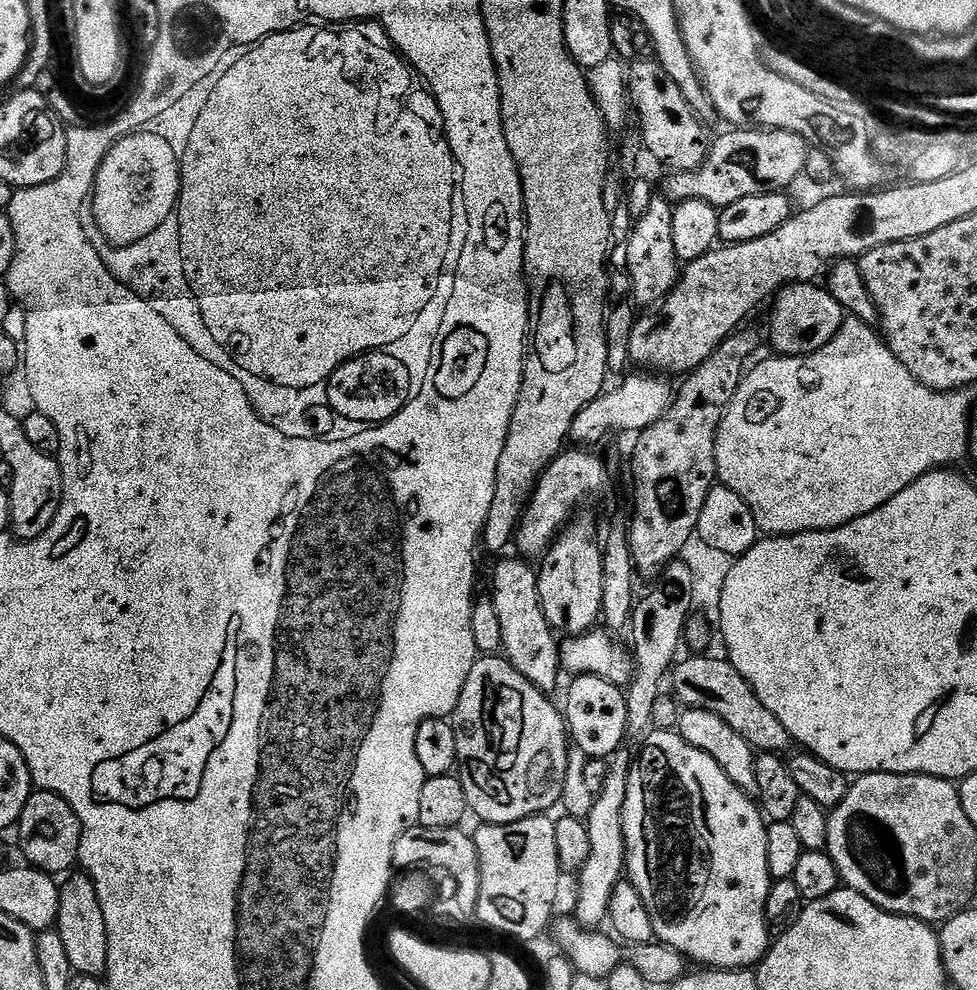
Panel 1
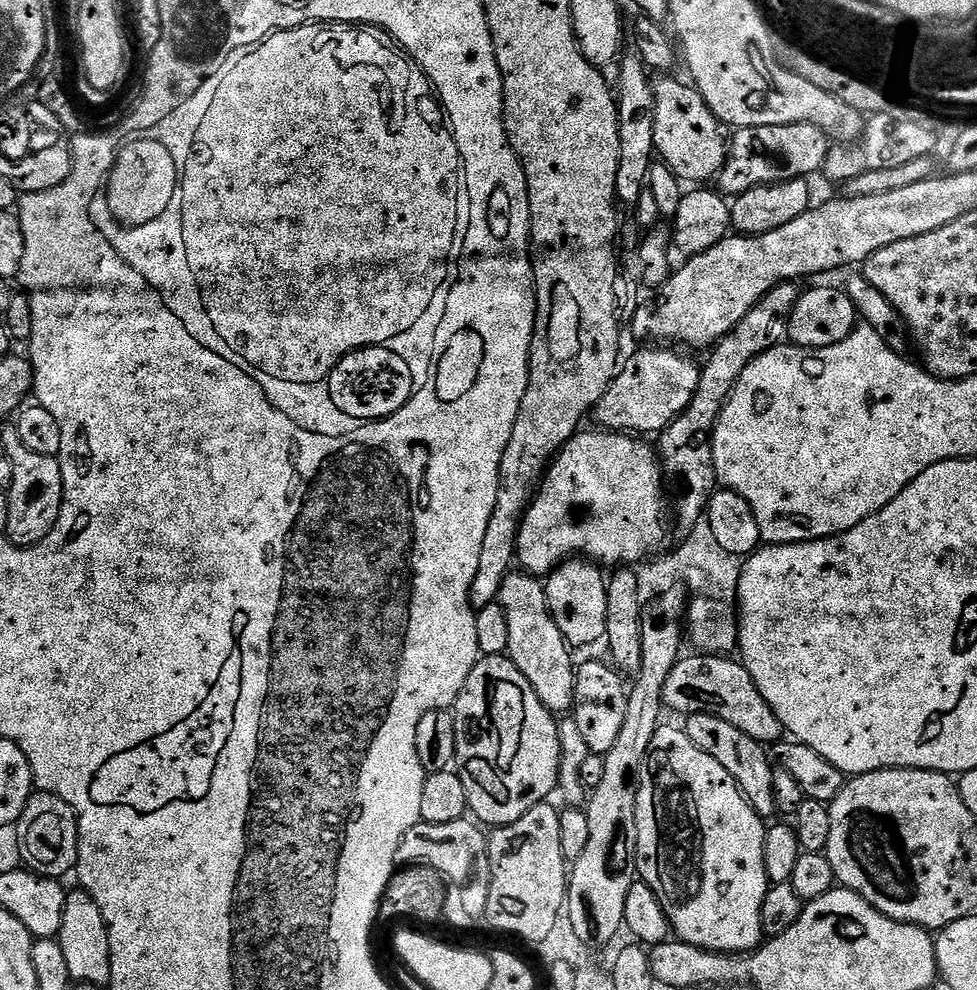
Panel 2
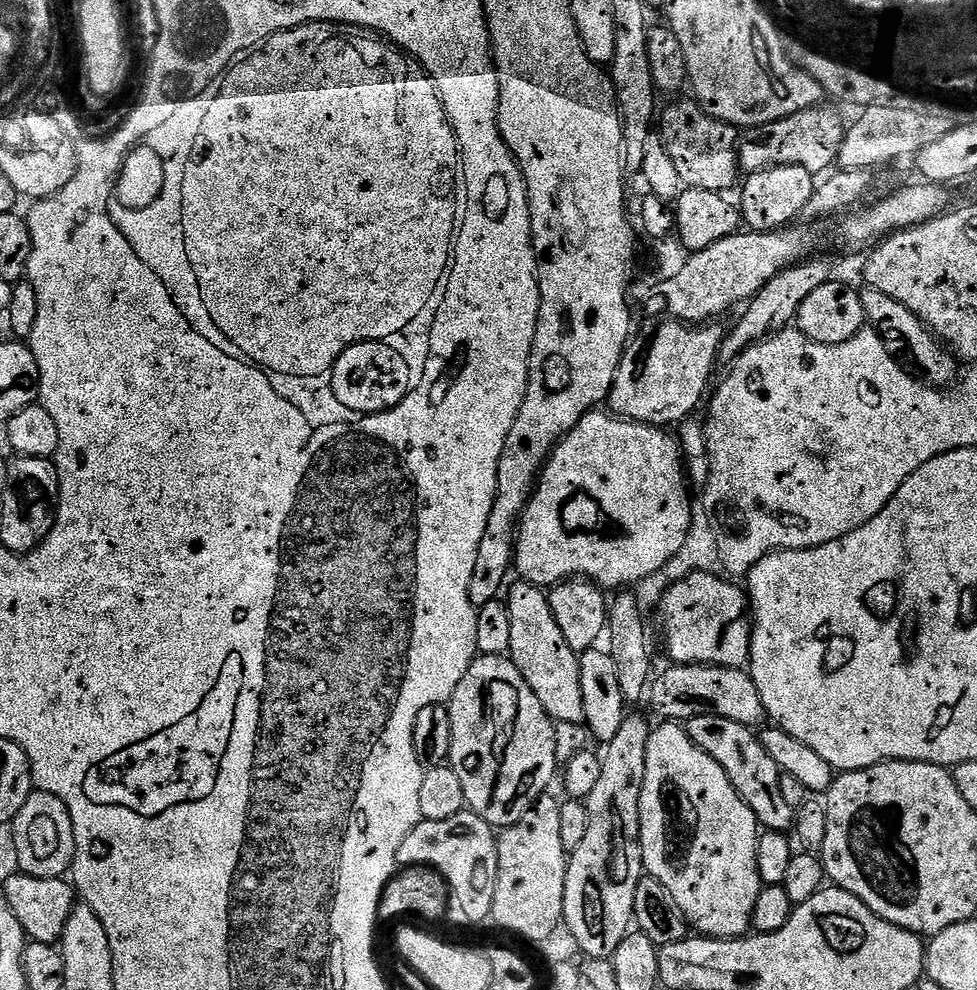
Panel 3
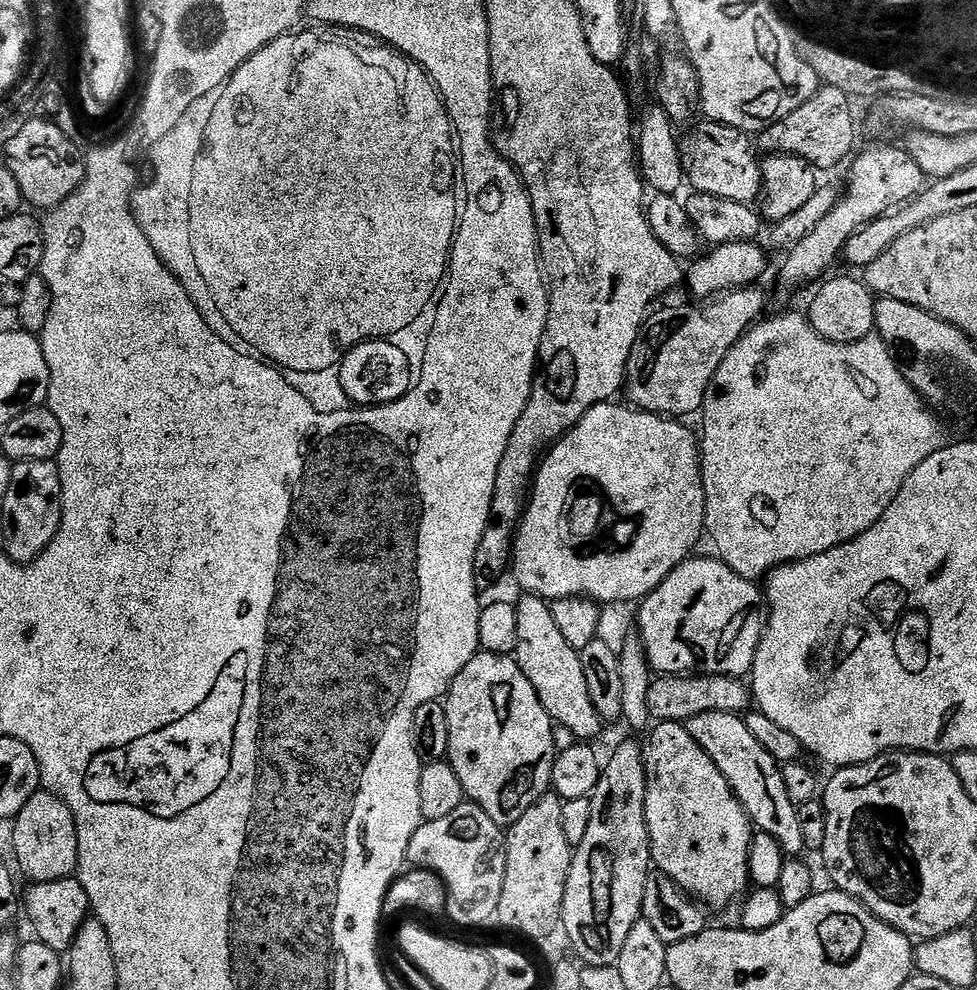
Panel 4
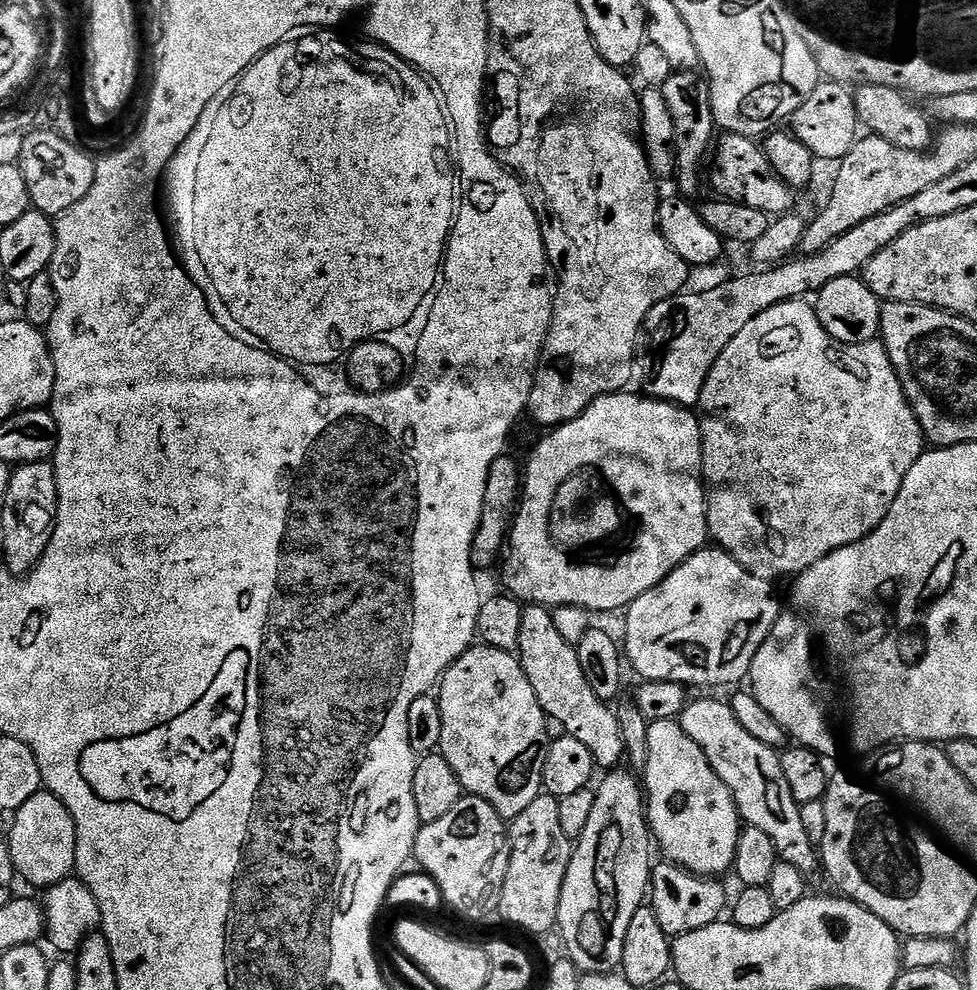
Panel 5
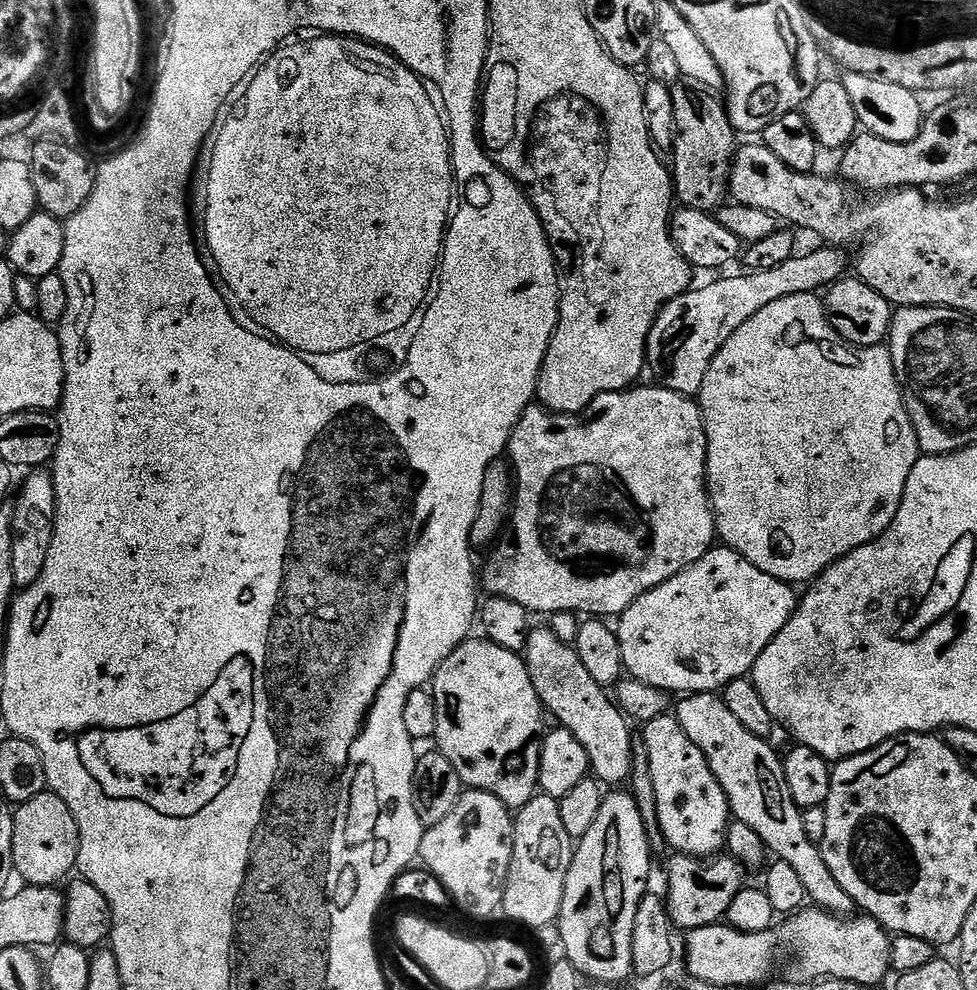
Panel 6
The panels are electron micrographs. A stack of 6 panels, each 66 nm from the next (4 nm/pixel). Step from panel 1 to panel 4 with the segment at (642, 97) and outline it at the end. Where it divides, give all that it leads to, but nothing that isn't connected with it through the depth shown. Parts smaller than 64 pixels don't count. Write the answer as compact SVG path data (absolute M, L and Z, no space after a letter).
M709 123L707 127L708 129L706 129L705 132L696 132L693 134L693 136L688 136L686 138L683 137L683 139L680 140L680 157L682 158L682 166L684 167L684 175L686 177L687 183L689 185L693 184L693 189L695 189L696 192L701 192L702 194L710 194L714 198L726 198L730 202L742 202L743 204L755 205L762 196L764 176L761 172L761 161L758 158L756 160L756 156L758 157L757 149L754 147L753 141L752 144L750 141L748 141L751 140L749 133L739 132L737 128L731 128L725 124Z

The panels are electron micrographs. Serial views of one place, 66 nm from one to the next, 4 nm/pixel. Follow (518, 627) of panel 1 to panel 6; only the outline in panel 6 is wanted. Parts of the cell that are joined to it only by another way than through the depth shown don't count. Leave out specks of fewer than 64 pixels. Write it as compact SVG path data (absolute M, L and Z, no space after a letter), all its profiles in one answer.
M533 627L524 647L524 664L530 674L530 682L534 682L534 690L538 694L541 705L549 717L556 719L561 728L570 730L588 755L588 767L591 775L601 785L620 786L632 775L632 741L630 721L619 707L610 699L609 693L601 688L586 666L582 666L582 658L578 658L575 647L562 642L551 627Z

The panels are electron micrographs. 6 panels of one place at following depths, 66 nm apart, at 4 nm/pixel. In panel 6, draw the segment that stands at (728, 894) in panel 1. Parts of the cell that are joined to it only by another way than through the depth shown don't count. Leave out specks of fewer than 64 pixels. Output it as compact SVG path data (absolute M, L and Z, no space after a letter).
M672 714L654 718L654 722L643 725L642 732L644 745L650 754L650 778L654 778L658 822L665 845L681 856L715 857L726 844L730 809L726 794L718 778L714 778L702 750L690 742L686 730L682 730Z

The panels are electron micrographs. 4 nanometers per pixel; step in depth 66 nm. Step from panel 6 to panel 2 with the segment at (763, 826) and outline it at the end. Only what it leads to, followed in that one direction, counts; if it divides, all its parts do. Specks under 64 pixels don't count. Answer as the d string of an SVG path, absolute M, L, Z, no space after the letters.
M694 714L687 717L686 731L694 746L706 750L706 754L710 754L710 758L714 758L714 762L718 762L718 766L722 766L722 770L726 770L730 778L734 778L734 782L740 787L740 793L748 799L752 809L761 818L777 815L772 778L774 764L769 753L768 756L764 753L767 752L765 745L754 742L754 738L742 734L742 730L730 726L730 722L722 722L722 718L714 718L710 714Z

